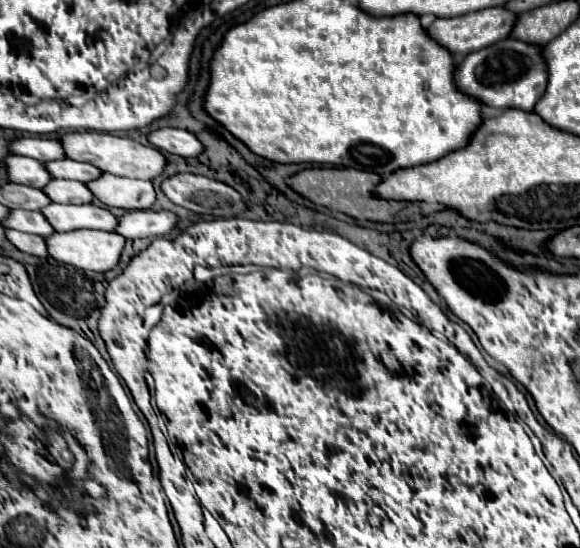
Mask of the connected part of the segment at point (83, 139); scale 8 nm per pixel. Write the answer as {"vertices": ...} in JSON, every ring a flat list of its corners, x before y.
{"vertices":[[69,133,61,139,63,147,67,147,67,157,75,161,87,161,95,167,99,167,103,173,119,175,119,177,135,177,135,179,147,179,145,175,161,175,165,171,167,159,165,155,151,147,151,145,141,145,129,137,115,137,109,133]]}

